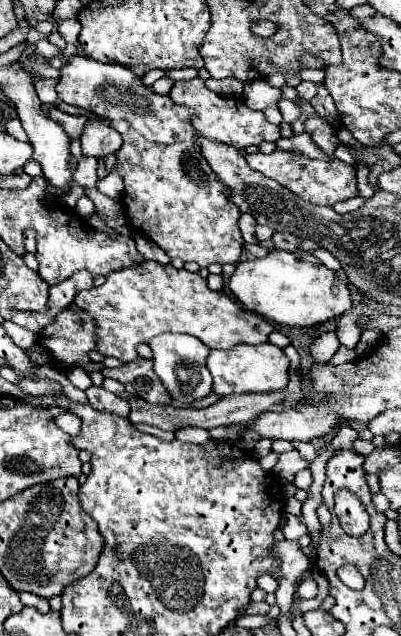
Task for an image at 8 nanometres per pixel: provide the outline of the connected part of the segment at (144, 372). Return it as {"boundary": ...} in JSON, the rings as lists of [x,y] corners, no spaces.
{"boundary":[[[138,357],[136,361],[130,361],[118,369],[104,369],[104,377],[120,381],[126,391],[134,397],[142,397],[148,403],[160,403],[168,405],[170,395],[164,391],[160,379],[152,371],[152,361]]]}

